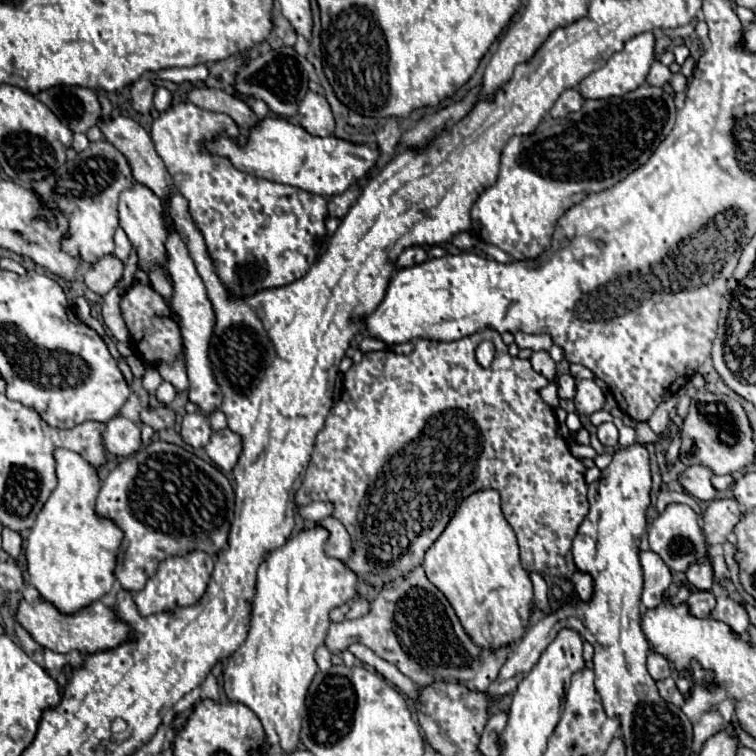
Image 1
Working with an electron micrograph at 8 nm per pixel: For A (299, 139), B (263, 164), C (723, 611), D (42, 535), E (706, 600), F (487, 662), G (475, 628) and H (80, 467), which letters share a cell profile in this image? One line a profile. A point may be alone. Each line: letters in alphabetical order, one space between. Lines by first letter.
A B
C
D H
E
F
G

